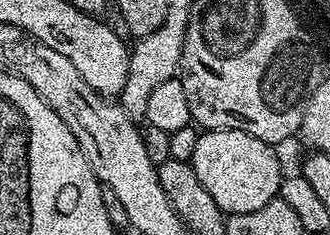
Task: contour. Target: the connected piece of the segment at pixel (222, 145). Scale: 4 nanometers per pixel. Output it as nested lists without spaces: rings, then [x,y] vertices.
[[[220,128],[206,130],[199,135],[196,150],[190,163],[196,170],[204,190],[212,194],[212,202],[220,206],[223,214],[235,216],[248,214],[248,210],[260,210],[267,202],[279,195],[284,179],[282,164],[273,147],[265,140],[247,132]]]

